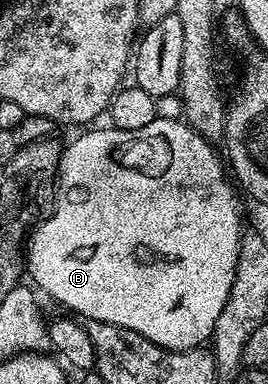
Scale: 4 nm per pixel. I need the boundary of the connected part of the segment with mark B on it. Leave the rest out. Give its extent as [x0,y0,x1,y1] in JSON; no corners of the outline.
[26,116,242,351]

